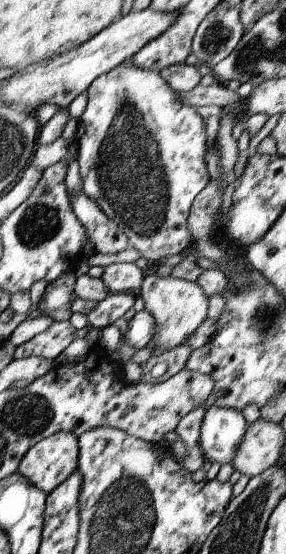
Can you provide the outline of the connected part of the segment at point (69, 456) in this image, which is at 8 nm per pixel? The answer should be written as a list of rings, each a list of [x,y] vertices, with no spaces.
[[[60,431],[42,439],[25,454],[18,472],[46,494],[67,482],[79,466],[79,437]]]

